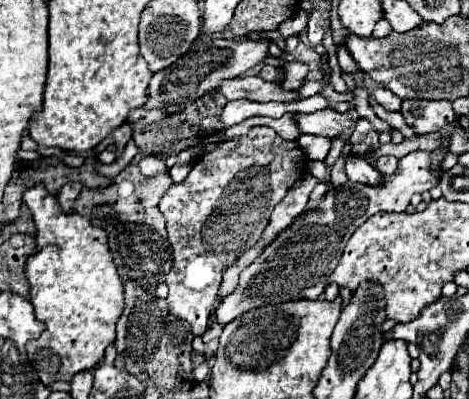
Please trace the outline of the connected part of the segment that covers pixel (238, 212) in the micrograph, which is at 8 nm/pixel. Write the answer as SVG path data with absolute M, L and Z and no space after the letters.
M258 125L252 127L244 137L226 139L224 143L216 145L216 149L196 159L188 177L182 183L174 183L160 199L158 207L166 217L168 239L172 243L174 255L172 269L166 277L166 285L170 289L166 301L170 305L170 313L188 321L194 335L202 335L210 323L222 283L222 273L226 267L234 265L238 253L246 253L250 245L260 241L270 221L272 209L286 197L292 183L302 177L306 171L306 161L308 159L296 141L286 141L274 129Z

